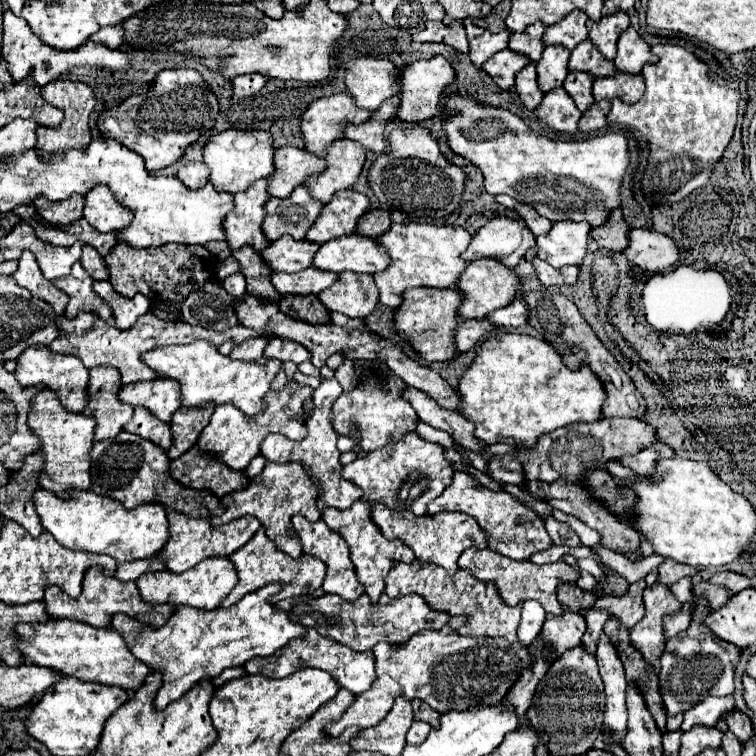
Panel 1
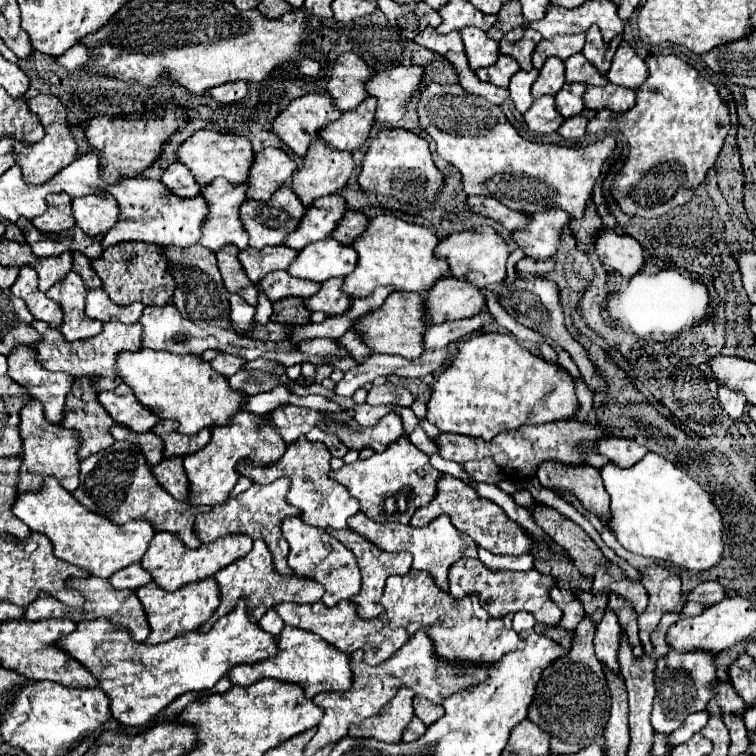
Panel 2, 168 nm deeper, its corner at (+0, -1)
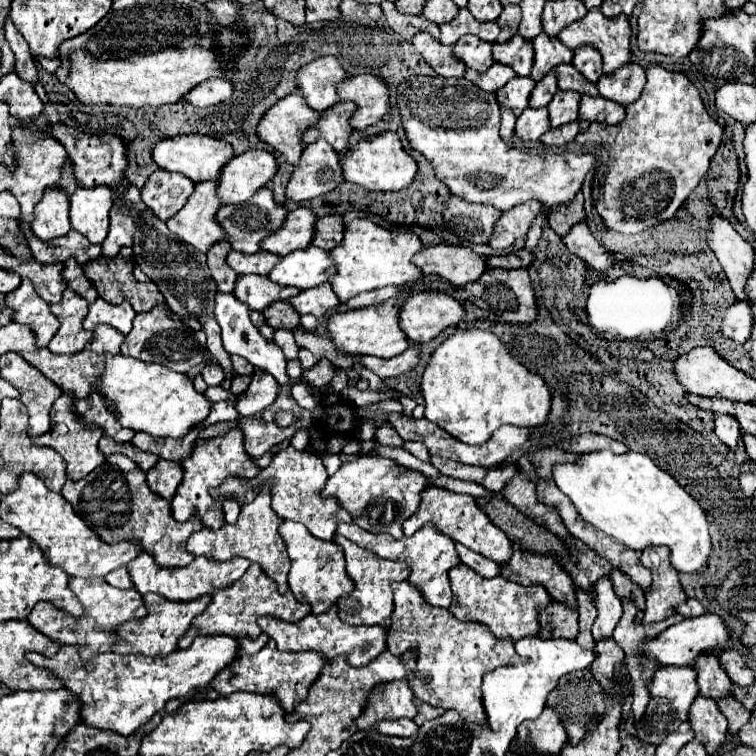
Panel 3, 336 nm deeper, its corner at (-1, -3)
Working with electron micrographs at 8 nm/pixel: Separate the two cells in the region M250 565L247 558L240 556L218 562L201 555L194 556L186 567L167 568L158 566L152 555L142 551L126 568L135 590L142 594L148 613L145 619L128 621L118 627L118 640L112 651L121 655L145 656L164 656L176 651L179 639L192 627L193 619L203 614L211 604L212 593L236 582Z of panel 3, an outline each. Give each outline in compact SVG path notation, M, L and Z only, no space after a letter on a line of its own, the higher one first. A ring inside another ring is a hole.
M142 551L135 559L130 561L126 568L131 575L133 586L139 594L158 594L162 598L173 602L192 602L205 595L212 595L214 591L221 590L240 579L251 562L247 558L228 559L226 562L218 562L217 559L206 558L206 555L194 556L186 567L160 567L154 562L152 555Z
M142 594L147 616L145 619L128 621L118 627L118 640L114 653L121 655L164 656L176 651L179 639L192 627L195 617L203 614L212 602L210 595L201 596L192 602L173 602L158 594Z

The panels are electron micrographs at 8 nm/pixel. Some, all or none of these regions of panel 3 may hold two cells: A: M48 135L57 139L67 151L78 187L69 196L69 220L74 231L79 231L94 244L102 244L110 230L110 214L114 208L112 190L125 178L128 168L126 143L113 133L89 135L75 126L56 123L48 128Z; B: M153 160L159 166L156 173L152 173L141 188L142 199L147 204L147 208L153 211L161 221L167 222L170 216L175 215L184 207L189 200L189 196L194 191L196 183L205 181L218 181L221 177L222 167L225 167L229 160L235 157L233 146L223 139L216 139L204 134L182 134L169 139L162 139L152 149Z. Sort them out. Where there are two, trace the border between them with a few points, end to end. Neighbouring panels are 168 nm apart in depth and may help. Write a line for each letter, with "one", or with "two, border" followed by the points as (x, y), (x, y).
A: two, border (79, 186), (104, 184), (111, 190)
B: two, border (160, 169), (164, 168), (172, 172), (178, 172), (195, 183)

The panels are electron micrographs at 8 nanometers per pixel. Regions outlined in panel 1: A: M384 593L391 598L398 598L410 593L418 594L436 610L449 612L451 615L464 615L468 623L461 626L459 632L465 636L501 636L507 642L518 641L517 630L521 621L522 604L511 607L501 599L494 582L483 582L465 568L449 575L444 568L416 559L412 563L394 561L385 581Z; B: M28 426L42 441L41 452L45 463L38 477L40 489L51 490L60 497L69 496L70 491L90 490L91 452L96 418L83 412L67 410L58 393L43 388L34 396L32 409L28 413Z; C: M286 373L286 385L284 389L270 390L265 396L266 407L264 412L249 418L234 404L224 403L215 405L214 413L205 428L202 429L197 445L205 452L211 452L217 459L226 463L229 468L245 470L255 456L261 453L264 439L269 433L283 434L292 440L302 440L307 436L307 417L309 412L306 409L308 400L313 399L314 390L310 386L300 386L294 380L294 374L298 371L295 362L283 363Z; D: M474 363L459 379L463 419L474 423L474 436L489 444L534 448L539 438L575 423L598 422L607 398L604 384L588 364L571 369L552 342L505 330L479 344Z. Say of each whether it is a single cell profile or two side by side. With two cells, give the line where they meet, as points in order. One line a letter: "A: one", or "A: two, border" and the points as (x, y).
A: one
B: one
C: one
D: one

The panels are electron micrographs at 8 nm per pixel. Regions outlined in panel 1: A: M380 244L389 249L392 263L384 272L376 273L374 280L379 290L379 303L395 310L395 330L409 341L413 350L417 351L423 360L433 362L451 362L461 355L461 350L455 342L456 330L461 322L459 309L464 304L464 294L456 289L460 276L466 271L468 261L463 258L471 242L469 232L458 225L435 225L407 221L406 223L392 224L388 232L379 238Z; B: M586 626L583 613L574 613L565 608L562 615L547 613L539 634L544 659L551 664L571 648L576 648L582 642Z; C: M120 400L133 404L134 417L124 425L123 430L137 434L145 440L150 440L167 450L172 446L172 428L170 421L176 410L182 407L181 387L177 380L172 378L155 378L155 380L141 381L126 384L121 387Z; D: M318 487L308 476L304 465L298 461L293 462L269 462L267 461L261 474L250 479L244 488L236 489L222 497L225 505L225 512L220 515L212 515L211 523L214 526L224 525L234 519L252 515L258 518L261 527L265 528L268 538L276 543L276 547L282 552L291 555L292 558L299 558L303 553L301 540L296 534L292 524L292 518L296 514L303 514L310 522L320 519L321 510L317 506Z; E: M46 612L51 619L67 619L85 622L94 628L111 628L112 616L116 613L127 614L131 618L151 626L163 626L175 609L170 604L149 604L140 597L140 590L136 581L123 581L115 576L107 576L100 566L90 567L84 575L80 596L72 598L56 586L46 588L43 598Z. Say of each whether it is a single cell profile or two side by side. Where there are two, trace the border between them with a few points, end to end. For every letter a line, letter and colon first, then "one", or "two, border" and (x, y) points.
A: two, border (455, 287), (419, 286), (409, 288), (403, 294), (403, 301), (395, 310)
B: one
C: two, border (135, 406), (141, 405), (146, 407), (154, 415), (168, 423)
D: one
E: one

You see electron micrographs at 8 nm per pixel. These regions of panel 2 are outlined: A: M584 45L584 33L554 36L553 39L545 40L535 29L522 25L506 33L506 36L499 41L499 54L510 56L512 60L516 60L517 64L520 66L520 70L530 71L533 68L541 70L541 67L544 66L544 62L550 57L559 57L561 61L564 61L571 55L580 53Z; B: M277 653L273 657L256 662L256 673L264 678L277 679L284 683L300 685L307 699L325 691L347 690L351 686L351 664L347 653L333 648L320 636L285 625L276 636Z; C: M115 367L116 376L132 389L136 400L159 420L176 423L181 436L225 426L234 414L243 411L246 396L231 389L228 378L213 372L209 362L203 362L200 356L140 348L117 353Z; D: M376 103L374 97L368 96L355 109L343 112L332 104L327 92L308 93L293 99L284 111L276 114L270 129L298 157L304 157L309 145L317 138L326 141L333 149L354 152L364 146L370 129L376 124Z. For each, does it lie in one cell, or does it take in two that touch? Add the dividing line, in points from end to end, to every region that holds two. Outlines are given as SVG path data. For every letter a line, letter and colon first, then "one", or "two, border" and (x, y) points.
A: two, border (542, 38), (531, 54), (533, 67)
B: one
C: one
D: two, border (343, 112), (318, 132), (319, 137)

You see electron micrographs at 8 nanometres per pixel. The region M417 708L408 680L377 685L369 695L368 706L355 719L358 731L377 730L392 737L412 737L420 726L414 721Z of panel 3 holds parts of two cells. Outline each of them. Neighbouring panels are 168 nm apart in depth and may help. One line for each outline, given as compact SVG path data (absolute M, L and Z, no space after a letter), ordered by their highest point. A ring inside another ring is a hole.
M408 680L391 681L377 685L369 695L368 706L363 714L355 719L358 731L374 730L377 723L385 720L417 716L414 694Z
M402 718L380 721L380 723L377 723L375 730L383 735L405 738L418 733L419 728L420 726L415 723L414 719Z

